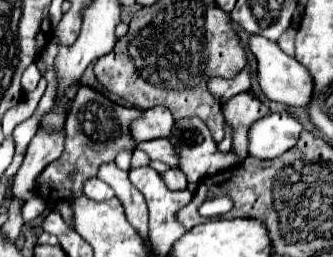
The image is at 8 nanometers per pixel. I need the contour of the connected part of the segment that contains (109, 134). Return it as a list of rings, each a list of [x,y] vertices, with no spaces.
[[[81,85],[67,115],[67,137],[65,137],[63,155],[51,165],[47,165],[45,171],[39,175],[39,185],[37,185],[39,195],[45,201],[57,201],[57,203],[69,201],[69,195],[71,197],[83,195],[83,181],[95,177],[101,163],[115,161],[121,149],[127,151],[135,149],[135,141],[131,137],[129,125],[137,117],[139,117],[137,109],[117,107],[103,93],[97,93],[95,89]]]

